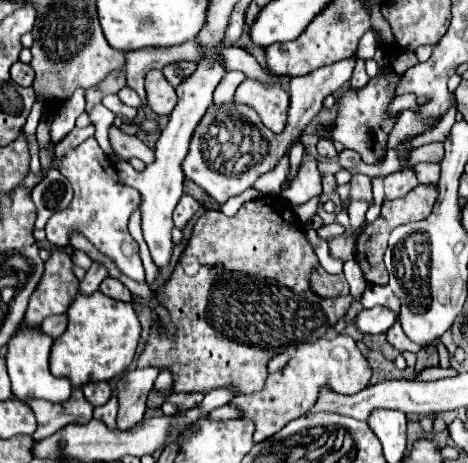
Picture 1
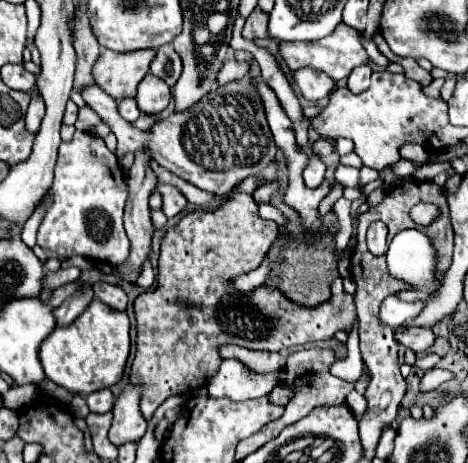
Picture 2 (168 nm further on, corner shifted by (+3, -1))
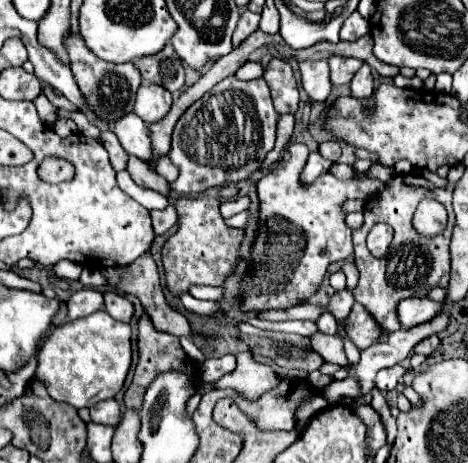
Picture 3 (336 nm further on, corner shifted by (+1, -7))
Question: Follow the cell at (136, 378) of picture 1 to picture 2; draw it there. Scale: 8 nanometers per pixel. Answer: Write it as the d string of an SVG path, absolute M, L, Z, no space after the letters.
M127 386L115 400L113 424L109 430L109 440L119 446L125 442L137 442L145 430L147 422L139 412L141 386Z

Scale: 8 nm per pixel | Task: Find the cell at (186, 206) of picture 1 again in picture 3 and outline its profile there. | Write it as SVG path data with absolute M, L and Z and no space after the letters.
M129 156L129 164L127 164L127 172L131 174L131 178L143 186L143 188L151 188L151 190L157 190L161 194L169 194L169 182L159 176L155 170L149 168L149 164L145 164L143 160L135 158L135 156Z

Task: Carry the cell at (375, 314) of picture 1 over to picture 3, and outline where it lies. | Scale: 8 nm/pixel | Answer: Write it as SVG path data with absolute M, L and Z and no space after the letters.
M429 296L407 298L407 300L401 300L399 306L397 306L399 322L405 328L413 328L413 326L419 326L419 324L429 322L441 310L443 310L443 302L435 302Z

